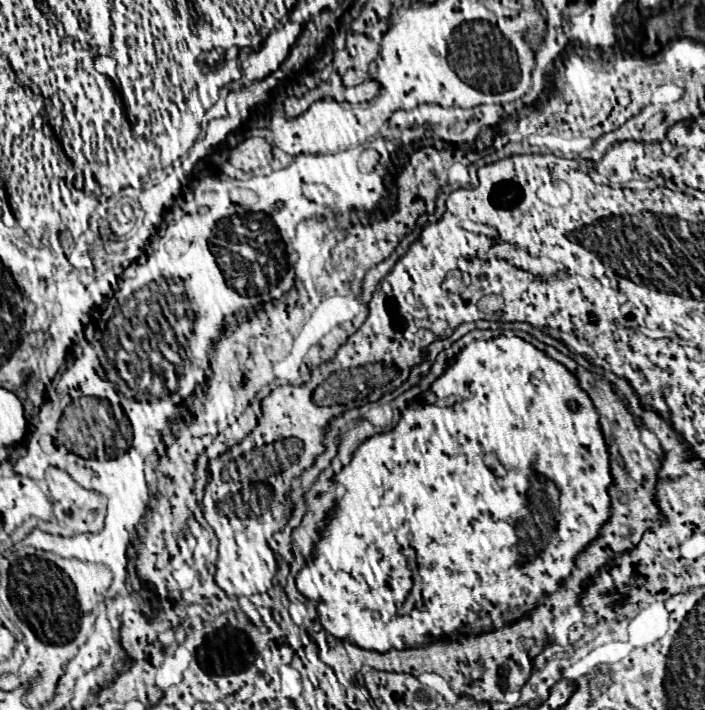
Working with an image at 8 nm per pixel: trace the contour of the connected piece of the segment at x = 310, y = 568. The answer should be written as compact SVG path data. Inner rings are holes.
M496 336L490 340L474 340L464 346L444 374L424 392L420 398L410 400L402 410L398 424L382 434L374 434L364 440L348 466L344 466L338 474L332 476L332 482L342 486L346 494L336 500L332 512L328 514L326 526L320 530L320 536L314 544L312 560L304 564L304 568L296 574L296 588L298 592L316 602L316 612L320 616L322 628L338 640L356 644L362 650L408 650L420 644L432 644L440 638L458 638L470 636L486 630L502 630L518 620L528 618L528 614L542 606L546 596L556 592L562 582L570 576L572 568L576 566L576 556L586 550L596 538L600 538L600 530L608 524L612 516L612 502L608 488L612 486L614 478L610 474L610 452L604 442L598 412L590 400L590 396L580 388L578 378L556 360L548 358L546 352L538 350L534 344L518 338L518 336ZM494 454L498 462L504 466L504 474L496 474L488 470L486 456ZM398 610L406 610L404 616Z

